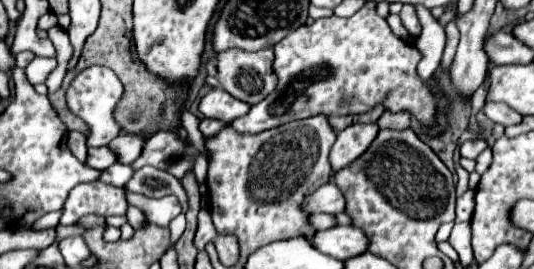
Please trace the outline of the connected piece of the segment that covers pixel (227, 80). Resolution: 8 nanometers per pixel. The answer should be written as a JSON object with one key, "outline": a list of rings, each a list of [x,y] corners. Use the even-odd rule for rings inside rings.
{"outline":[[[265,48],[259,52],[245,52],[245,50],[225,50],[217,54],[217,78],[221,82],[221,88],[227,90],[233,98],[247,102],[247,104],[259,104],[271,90],[277,86],[277,78],[273,72],[273,50]]]}

